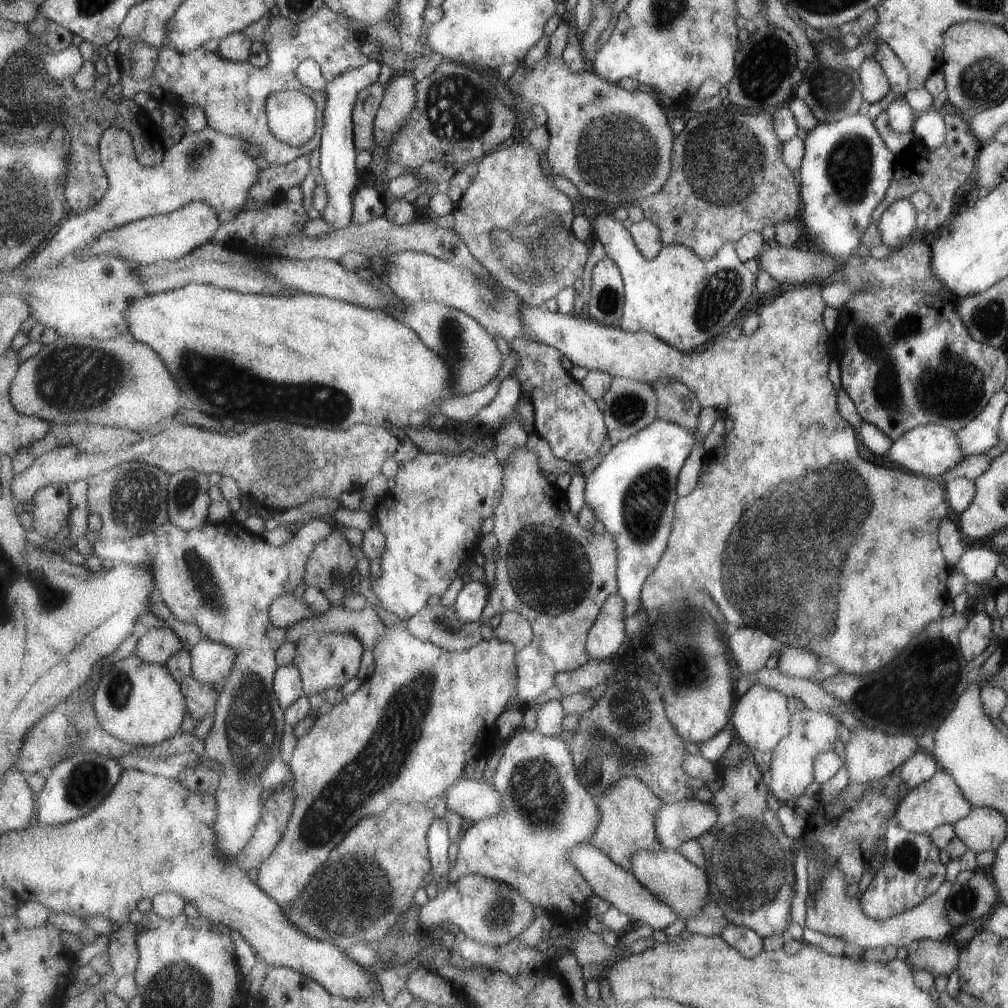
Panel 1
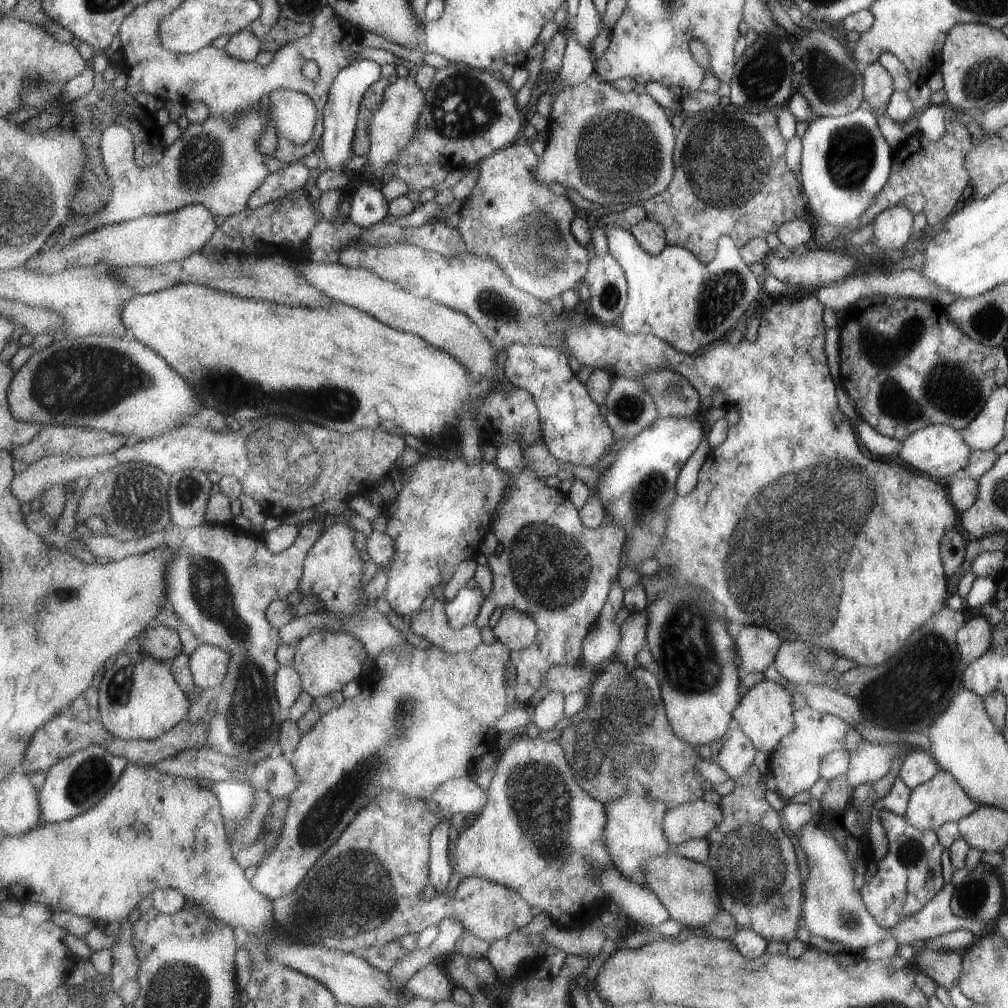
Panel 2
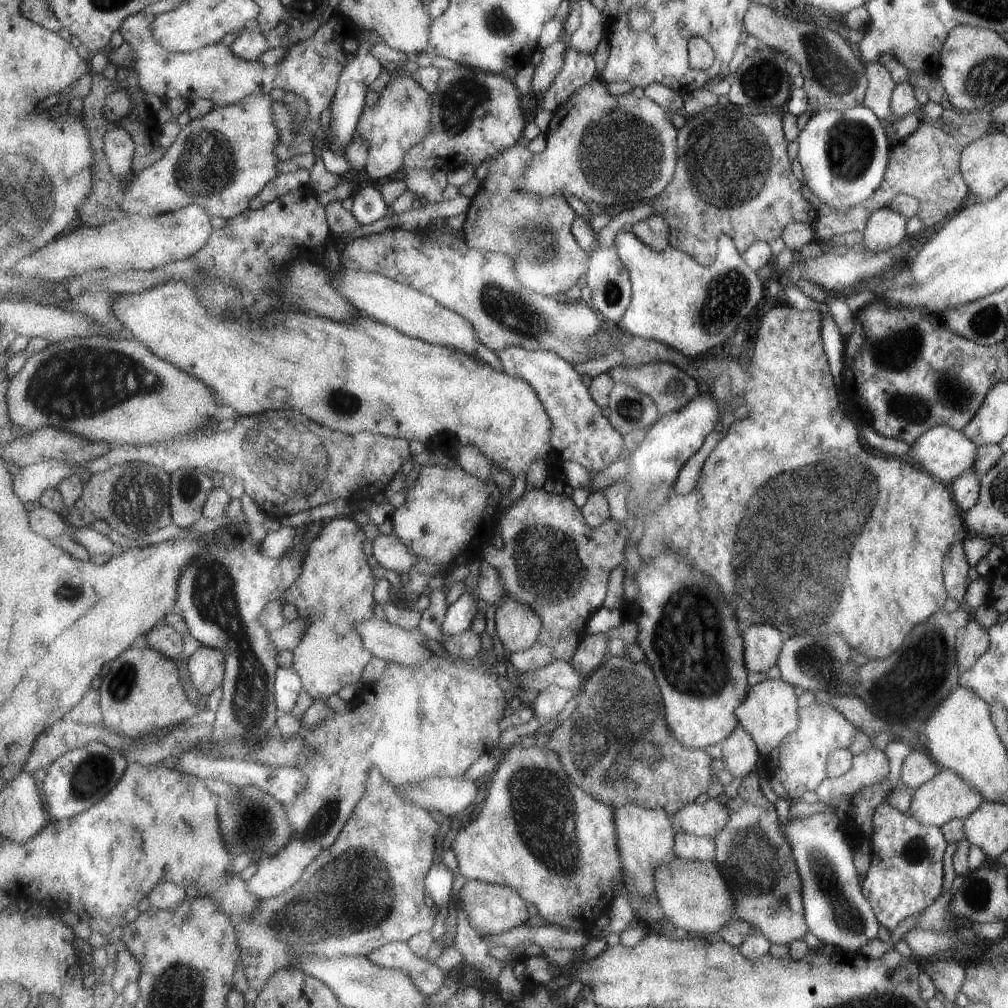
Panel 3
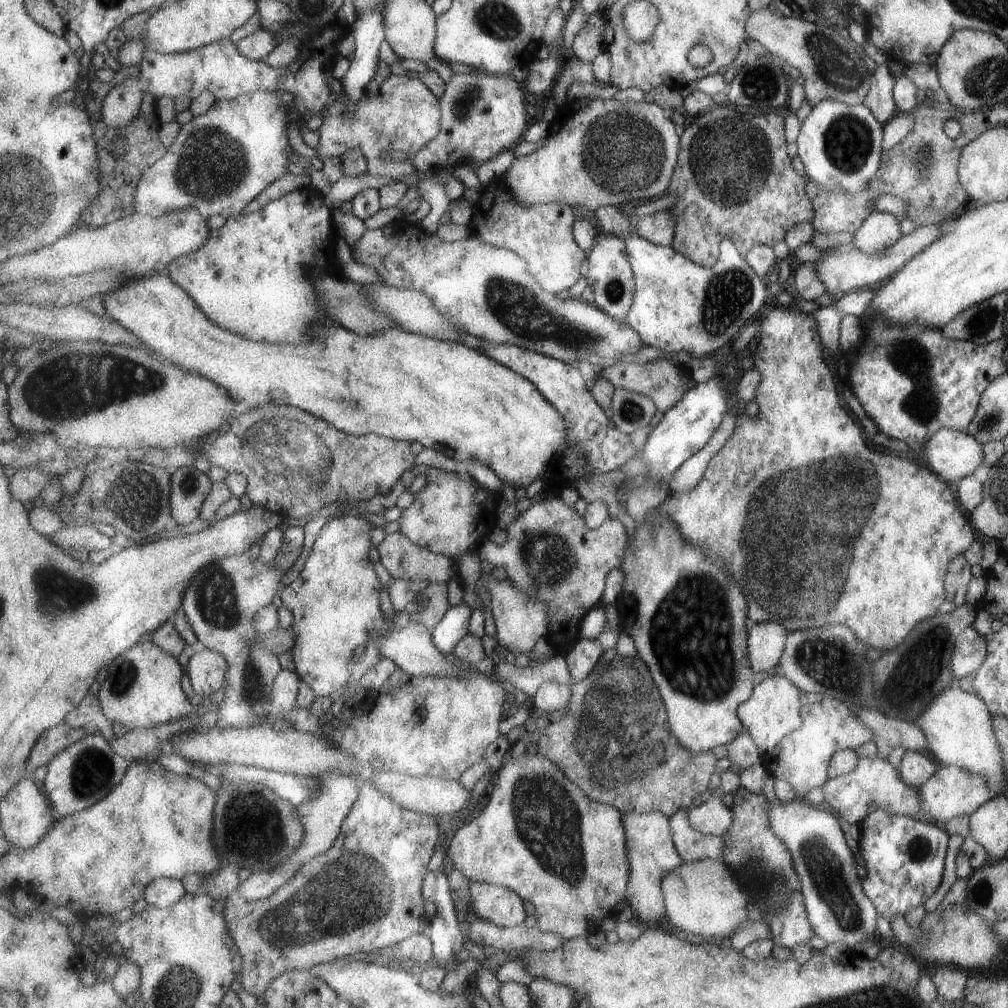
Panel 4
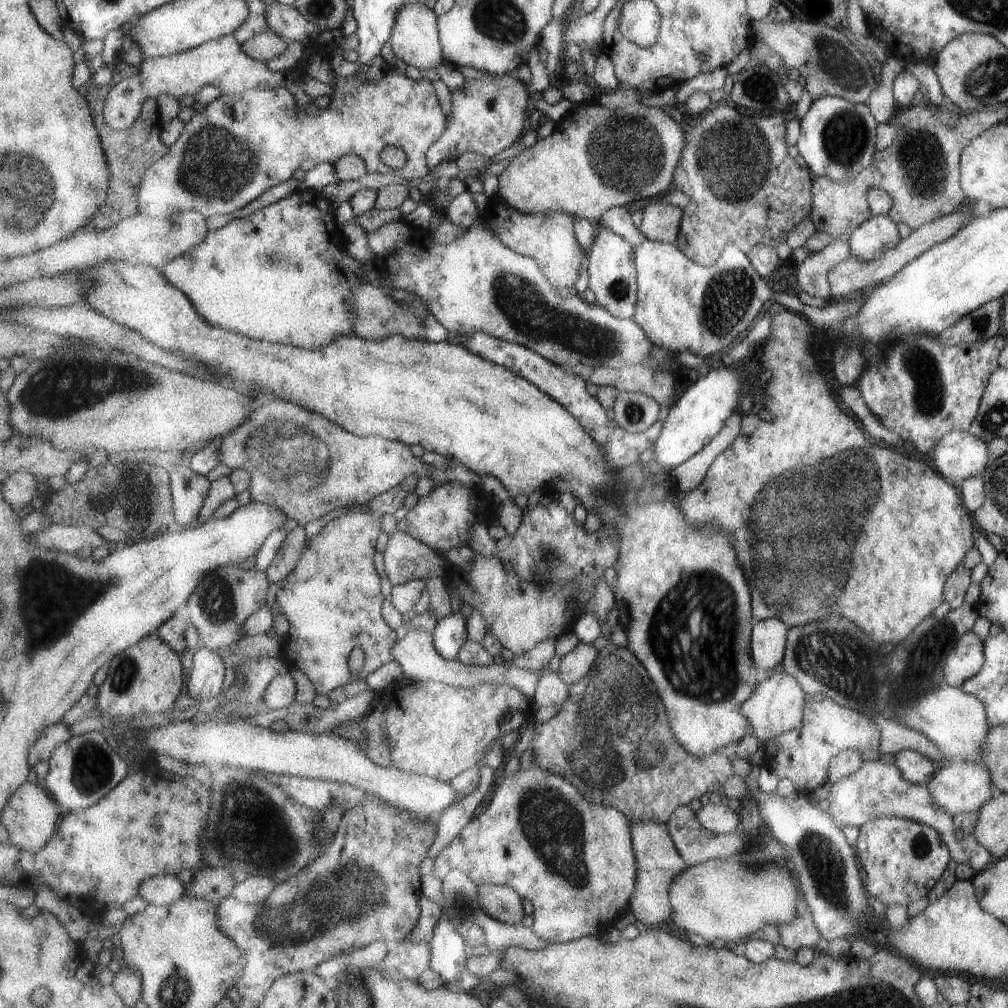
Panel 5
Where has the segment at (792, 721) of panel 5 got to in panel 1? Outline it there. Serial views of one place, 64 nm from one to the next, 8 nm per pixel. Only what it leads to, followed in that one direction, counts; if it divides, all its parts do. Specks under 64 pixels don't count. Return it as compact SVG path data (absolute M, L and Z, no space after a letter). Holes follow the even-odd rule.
M753 684L741 698L739 702L735 702L735 710L731 714L731 734L733 738L737 738L737 742L741 742L749 752L753 750L771 750L779 744L779 740L783 740L789 732L791 732L791 724L787 724L789 720L789 712L787 712L787 698L763 684Z

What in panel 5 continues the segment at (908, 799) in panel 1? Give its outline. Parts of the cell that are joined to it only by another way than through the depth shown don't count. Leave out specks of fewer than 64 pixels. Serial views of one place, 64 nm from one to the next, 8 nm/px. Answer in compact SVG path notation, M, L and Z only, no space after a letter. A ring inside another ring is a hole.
M953 760L953 762L937 766L937 772L929 778L929 782L925 786L931 794L931 800L937 804L937 808L951 816L977 812L985 802L989 802L997 794L987 766L981 766L979 762L969 762L969 760L965 760L965 762Z

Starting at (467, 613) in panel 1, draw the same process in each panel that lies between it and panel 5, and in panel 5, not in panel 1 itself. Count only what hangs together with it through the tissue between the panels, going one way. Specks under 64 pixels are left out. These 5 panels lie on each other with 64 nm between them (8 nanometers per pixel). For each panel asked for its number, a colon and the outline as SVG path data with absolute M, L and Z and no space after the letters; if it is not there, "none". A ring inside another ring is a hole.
2: M463 588L459 590L459 594L455 596L453 602L447 602L447 616L449 622L453 624L453 628L461 630L465 626L475 624L475 620L479 618L483 604L487 598L483 598L479 588Z
3: M463 592L459 596L459 600L447 608L447 618L443 624L443 636L445 638L453 638L453 636L461 636L467 630L471 630L475 616L477 616L477 602L471 594Z
4: M463 602L455 608L447 608L447 616L437 624L433 632L435 646L445 656L455 654L461 640L467 638L467 634L471 632L471 618L473 618L473 610L469 610Z
5: M451 612L447 618L441 620L437 630L433 632L433 638L433 644L439 650L439 654L453 662L459 658L461 648L469 640L469 622L461 614Z

